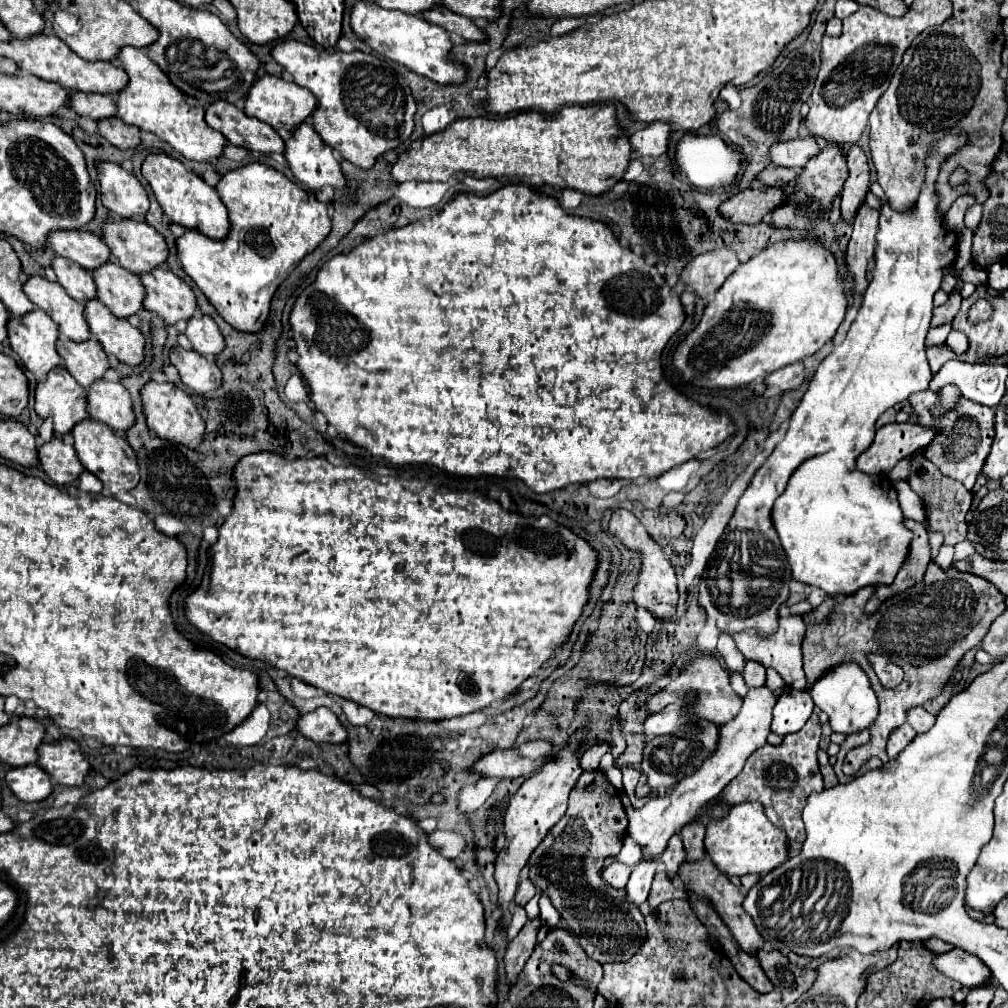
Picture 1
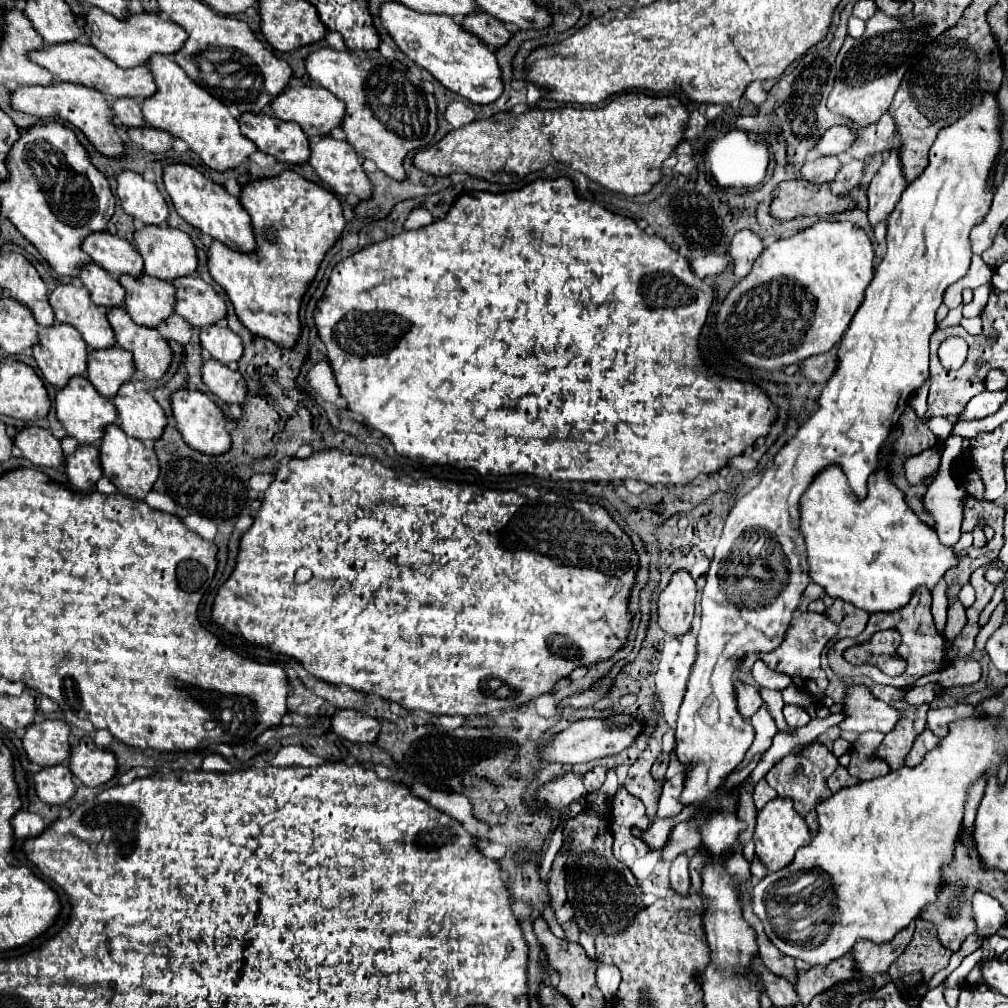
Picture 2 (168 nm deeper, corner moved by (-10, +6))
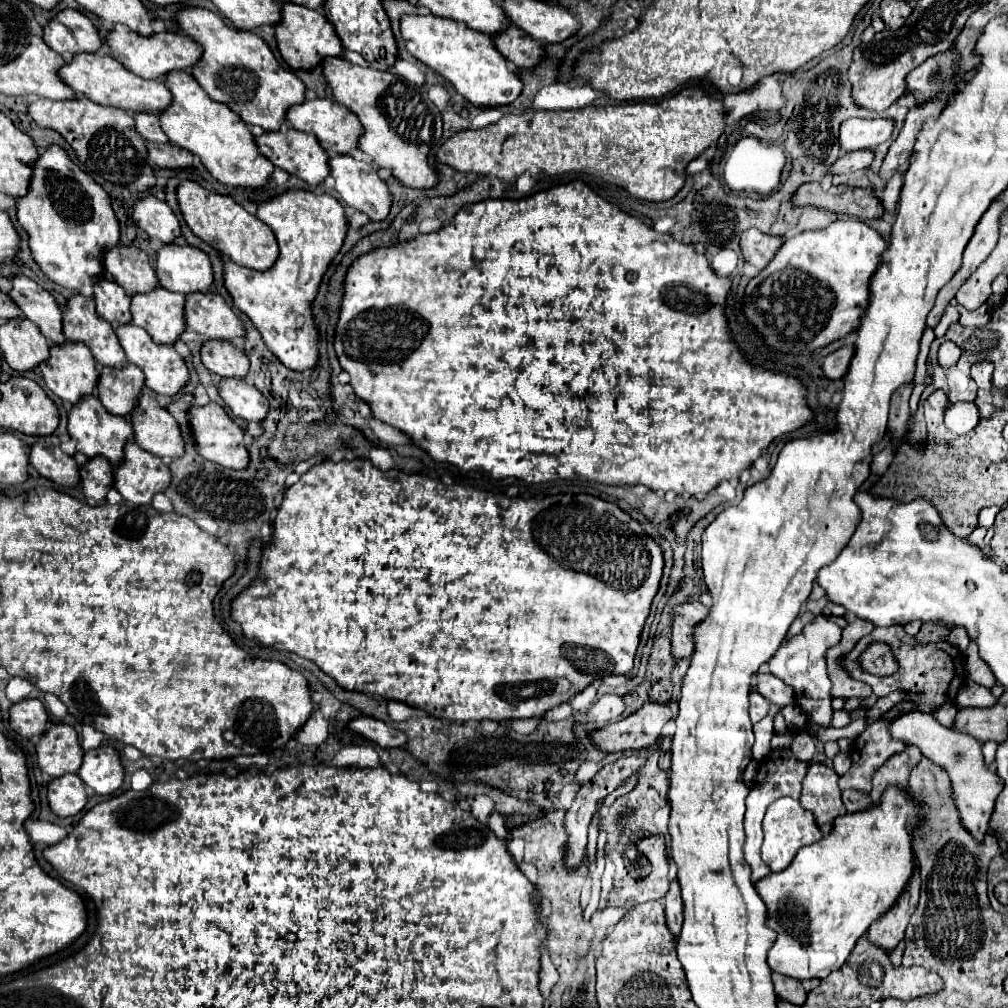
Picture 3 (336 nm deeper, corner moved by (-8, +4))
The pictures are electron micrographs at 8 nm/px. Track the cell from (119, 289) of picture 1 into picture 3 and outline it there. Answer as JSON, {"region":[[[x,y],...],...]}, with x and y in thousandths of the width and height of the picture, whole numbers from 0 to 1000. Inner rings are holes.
{"region":[[[156,286],[156,290],[148,290],[144,294],[132,294],[130,298],[132,321],[146,327],[154,341],[174,341],[184,329],[184,294],[176,294],[176,290],[164,290],[164,286]]]}

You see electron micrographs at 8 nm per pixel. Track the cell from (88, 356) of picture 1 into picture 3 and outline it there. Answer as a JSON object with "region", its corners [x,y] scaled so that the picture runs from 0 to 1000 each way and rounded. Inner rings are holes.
{"region":[[[126,361],[122,367],[102,365],[100,381],[96,381],[98,397],[110,411],[116,413],[128,413],[136,405],[142,385],[144,373],[132,361]]]}

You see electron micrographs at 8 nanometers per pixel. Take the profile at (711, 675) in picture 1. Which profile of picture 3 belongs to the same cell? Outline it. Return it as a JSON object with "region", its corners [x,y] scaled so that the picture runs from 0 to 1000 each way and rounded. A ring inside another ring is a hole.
{"region":[[[745,687],[745,700],[743,700],[743,708],[745,708],[745,716],[751,718],[755,712],[759,712],[763,706],[763,694],[759,694],[753,687]]]}

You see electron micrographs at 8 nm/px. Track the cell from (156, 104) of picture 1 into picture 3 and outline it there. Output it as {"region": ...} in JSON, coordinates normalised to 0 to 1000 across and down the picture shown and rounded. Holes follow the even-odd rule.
{"region":[[[172,71],[172,75],[164,77],[164,85],[172,91],[174,99],[158,119],[170,143],[197,155],[209,175],[223,185],[261,187],[267,181],[273,165],[257,153],[247,125],[227,105],[209,99],[197,81],[189,73],[186,75],[186,71]]]}

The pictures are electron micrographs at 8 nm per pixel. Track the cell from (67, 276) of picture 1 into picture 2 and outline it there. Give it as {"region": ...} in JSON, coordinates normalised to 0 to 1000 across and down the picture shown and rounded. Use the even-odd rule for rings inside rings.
{"region":[[[88,260],[78,268],[78,278],[80,282],[88,288],[90,298],[98,304],[122,304],[122,296],[124,296],[124,288],[120,286],[120,282],[114,278],[114,274],[110,274],[106,268],[102,268],[100,264]]]}

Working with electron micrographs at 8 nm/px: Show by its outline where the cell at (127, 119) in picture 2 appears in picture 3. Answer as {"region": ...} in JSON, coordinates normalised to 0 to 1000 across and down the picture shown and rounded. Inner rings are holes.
{"region":[[[148,111],[136,115],[134,113],[134,125],[136,131],[146,139],[146,141],[156,141],[156,143],[166,143],[168,137],[158,125],[158,115],[148,115]]]}

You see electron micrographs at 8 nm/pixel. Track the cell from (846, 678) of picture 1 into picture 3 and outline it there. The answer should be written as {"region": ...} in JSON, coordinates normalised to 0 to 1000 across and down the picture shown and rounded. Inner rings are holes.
{"region":[[[900,706],[890,714],[886,714],[884,726],[898,738],[910,740],[918,752],[922,752],[926,758],[930,758],[941,768],[945,798],[951,804],[953,817],[969,835],[975,835],[977,827],[981,825],[981,813],[987,802],[987,792],[995,784],[995,776],[991,774],[987,762],[977,758],[973,748],[973,738],[965,730],[957,730],[953,726],[941,724],[934,720],[926,710],[914,706]]]}

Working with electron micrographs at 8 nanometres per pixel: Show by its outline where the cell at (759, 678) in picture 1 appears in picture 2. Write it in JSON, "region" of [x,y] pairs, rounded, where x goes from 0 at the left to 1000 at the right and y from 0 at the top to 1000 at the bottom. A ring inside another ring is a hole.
{"region":[[[757,655],[749,657],[747,673],[749,673],[751,681],[757,681],[757,683],[763,683],[763,685],[777,685],[785,679],[785,673],[781,669],[765,665]]]}

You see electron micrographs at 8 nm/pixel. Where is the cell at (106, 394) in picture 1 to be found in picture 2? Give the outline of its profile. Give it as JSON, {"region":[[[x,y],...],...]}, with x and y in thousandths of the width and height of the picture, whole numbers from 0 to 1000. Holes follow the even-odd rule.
{"region":[[[124,379],[110,397],[116,405],[118,423],[132,435],[154,437],[166,421],[162,405],[146,387],[136,387],[132,379]]]}

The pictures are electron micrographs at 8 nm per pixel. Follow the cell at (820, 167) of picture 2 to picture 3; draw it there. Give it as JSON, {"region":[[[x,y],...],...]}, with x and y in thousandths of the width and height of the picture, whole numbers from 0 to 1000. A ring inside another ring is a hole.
{"region":[[[850,149],[850,151],[834,153],[830,163],[826,163],[826,173],[836,173],[836,171],[848,171],[848,169],[862,167],[866,157],[868,157],[866,149]]]}

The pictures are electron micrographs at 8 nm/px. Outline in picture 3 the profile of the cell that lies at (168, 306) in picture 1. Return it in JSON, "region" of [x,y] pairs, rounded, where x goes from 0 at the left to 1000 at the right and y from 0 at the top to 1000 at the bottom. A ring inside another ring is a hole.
{"region":[[[213,290],[199,294],[186,294],[184,304],[186,325],[201,331],[209,337],[225,337],[243,333],[243,323],[237,313],[227,306],[227,302]]]}

